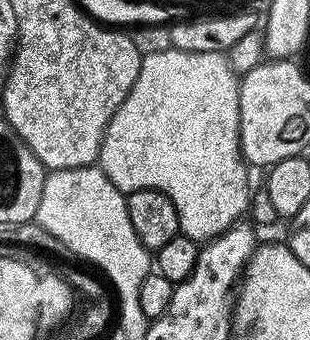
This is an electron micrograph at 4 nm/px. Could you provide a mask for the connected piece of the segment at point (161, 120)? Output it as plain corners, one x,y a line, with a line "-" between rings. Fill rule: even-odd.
154,49
154,52
143,54
140,73
120,109
110,118
110,123
106,126
106,135
102,138
102,150
98,152
97,162
102,171
123,193
139,191
140,189
156,189
176,205
176,213
180,217
180,232
195,243
202,245
207,241
215,239
216,236
224,234
228,228
234,226
247,214
251,205
252,186
250,179
246,176
248,164
242,158
240,149
240,109
238,108
238,84
239,76
234,74
230,63
226,60
223,52
184,52
175,49

